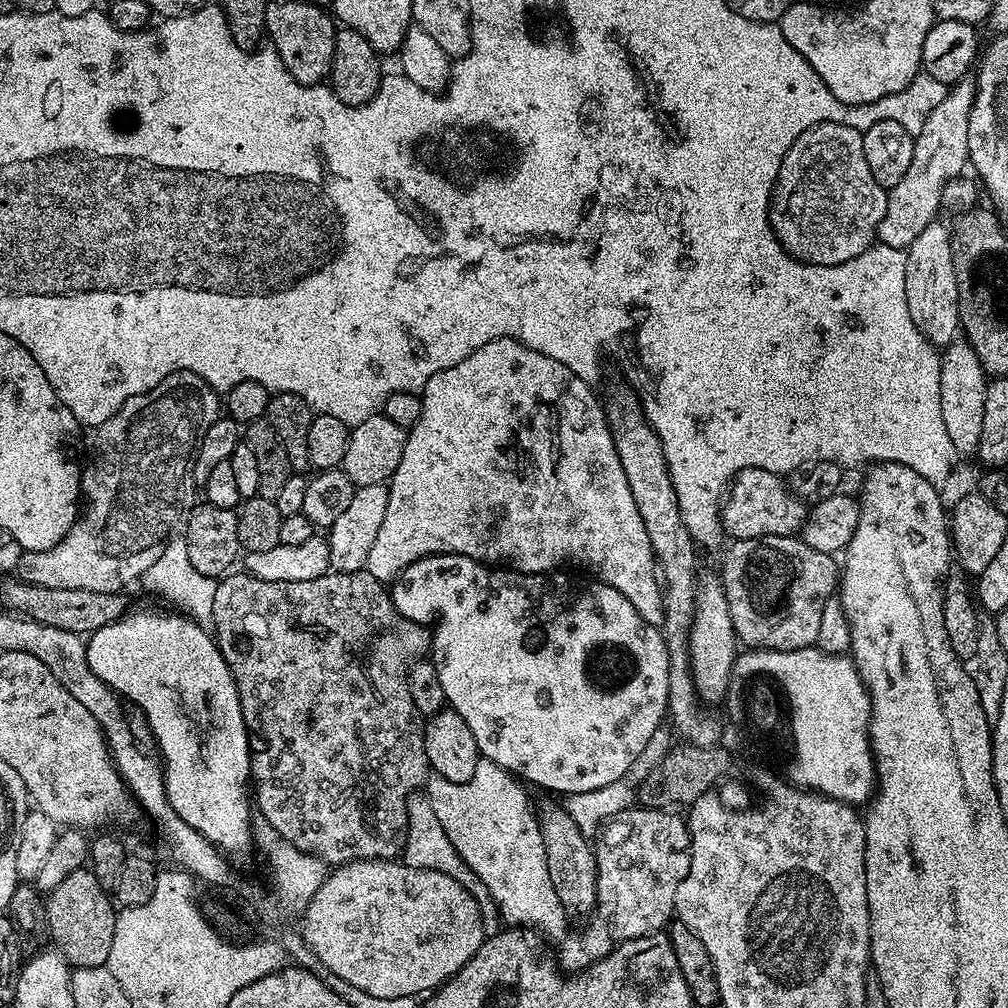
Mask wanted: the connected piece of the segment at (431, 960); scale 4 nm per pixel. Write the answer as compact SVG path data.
M399 859L352 860L349 864L333 867L324 877L324 881L318 887L318 892L314 894L307 912L302 916L302 922L304 922L302 933L310 950L319 958L325 973L342 978L343 981L377 998L388 999L398 998L399 996L416 998L420 996L419 992L428 994L439 988L449 976L454 975L458 970L462 970L462 966L466 966L466 962L470 962L470 958L474 958L476 951L484 945L486 931L484 932L484 920L480 917L480 911L482 911L481 905L477 903L475 897L450 875L439 873L438 870L415 869L413 866L401 863Z

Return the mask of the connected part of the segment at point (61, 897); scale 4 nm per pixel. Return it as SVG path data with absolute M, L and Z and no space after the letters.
M91 867L74 870L63 882L58 882L52 892L47 893L48 909L47 935L52 935L54 948L73 969L102 968L110 958L110 946L114 942L117 905L109 889L98 882Z

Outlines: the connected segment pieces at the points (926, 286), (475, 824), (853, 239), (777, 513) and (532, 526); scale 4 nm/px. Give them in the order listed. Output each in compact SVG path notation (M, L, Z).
M934 222L906 249L906 302L916 328L933 346L947 346L957 339L960 327L958 282L954 270L952 233L946 223Z
M481 758L478 766L474 766L470 782L450 782L450 778L429 775L426 797L462 862L485 884L494 904L496 900L505 925L527 926L539 930L545 937L556 936L560 932L562 913L547 885L540 822L534 804L532 808L519 786L511 772Z
M819 124L806 129L785 154L776 185L772 187L768 221L776 241L795 260L829 268L858 258L867 248L877 243L876 231L888 209L888 194L889 189L880 185L874 174L870 174L864 137L859 127L850 124Z
M747 468L728 485L720 509L720 523L732 540L753 540L763 536L790 536L801 531L806 506L788 488L783 475L770 470Z
M495 340L486 342L486 346L470 354L470 358L458 362L458 366L450 366L450 370L442 370L431 376L420 396L422 418L413 428L407 429L408 441L402 450L402 462L398 462L398 470L394 470L387 485L386 514L382 518L382 526L378 529L378 538L374 538L374 546L370 546L367 572L374 574L374 578L379 580L392 582L414 561L424 556L443 555L465 556L489 566L507 566L517 572L529 574L551 574L563 569L563 564L577 564L580 568L589 568L592 571L589 573L600 583L614 586L618 594L622 594L622 598L626 598L626 602L630 602L630 606L638 610L645 622L663 625L664 594L658 579L656 556L650 546L650 534L646 534L642 514L638 514L634 494L630 494L630 482L626 482L626 470L622 470L622 462L618 458L605 405L596 401L592 388L593 385L589 381L560 367L558 362L554 362L554 358L546 358L546 354L530 352L525 344Z

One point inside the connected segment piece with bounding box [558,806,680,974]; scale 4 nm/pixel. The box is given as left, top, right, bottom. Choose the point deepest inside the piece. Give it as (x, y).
(635, 888)

